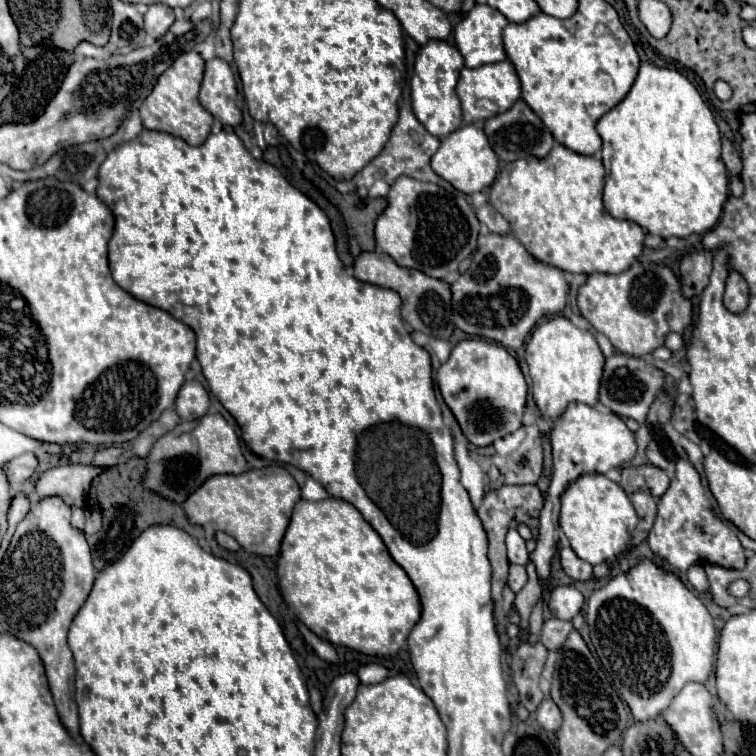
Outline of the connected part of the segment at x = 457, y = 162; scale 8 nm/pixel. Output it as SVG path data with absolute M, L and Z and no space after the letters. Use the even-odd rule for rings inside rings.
M465 124L459 130L451 132L447 138L443 138L437 154L431 158L431 166L443 180L447 180L453 188L457 188L463 194L475 194L489 188L499 172L499 160L483 128L473 124Z

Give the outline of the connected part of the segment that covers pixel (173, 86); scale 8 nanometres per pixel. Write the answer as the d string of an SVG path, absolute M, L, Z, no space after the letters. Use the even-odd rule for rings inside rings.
M197 52L181 54L171 64L171 68L167 68L159 76L153 92L139 108L143 126L149 130L169 132L173 136L183 138L187 144L193 144L193 146L203 144L211 132L211 126L213 126L213 116L199 104L199 98L197 98L201 80L203 80L203 72L205 72L205 60Z

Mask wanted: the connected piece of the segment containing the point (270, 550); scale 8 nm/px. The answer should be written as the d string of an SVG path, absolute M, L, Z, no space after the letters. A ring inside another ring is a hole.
M281 466L247 470L239 476L211 476L191 496L191 524L211 524L215 530L233 536L243 550L257 556L279 556L281 540L289 526L295 504L301 500L301 490L293 476Z

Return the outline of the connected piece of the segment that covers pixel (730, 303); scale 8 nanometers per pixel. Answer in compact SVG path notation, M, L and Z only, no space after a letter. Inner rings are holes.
M730 270L729 272L723 302L727 306L727 310L733 312L733 314L739 314L739 312L743 312L747 308L745 306L749 302L747 282L745 282L741 274L734 270Z

